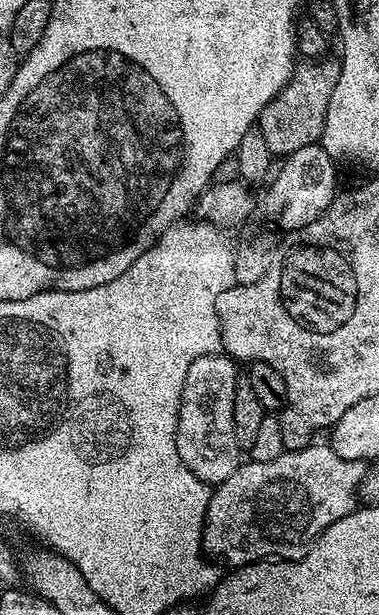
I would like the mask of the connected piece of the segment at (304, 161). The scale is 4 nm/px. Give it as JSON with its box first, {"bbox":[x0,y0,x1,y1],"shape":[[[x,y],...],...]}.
{"bbox":[263,143,338,233],"shape":[[[319,143],[306,145],[294,153],[283,157],[280,169],[275,169],[270,183],[263,189],[264,212],[268,220],[277,229],[284,228],[285,233],[314,222],[330,206],[330,202],[338,194],[336,188],[337,165],[326,154]]]}

